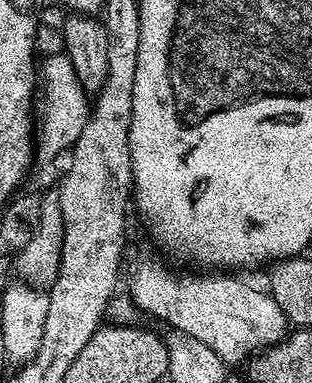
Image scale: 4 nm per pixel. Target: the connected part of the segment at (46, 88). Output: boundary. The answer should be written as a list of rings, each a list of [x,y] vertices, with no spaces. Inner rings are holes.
[[[60,52],[48,57],[39,67],[40,101],[38,117],[34,132],[34,152],[37,158],[48,164],[54,161],[62,152],[67,153],[85,129],[90,115],[90,104],[86,102],[87,93],[77,78],[72,60],[67,53]],[[41,103],[41,104],[40,104]]]

